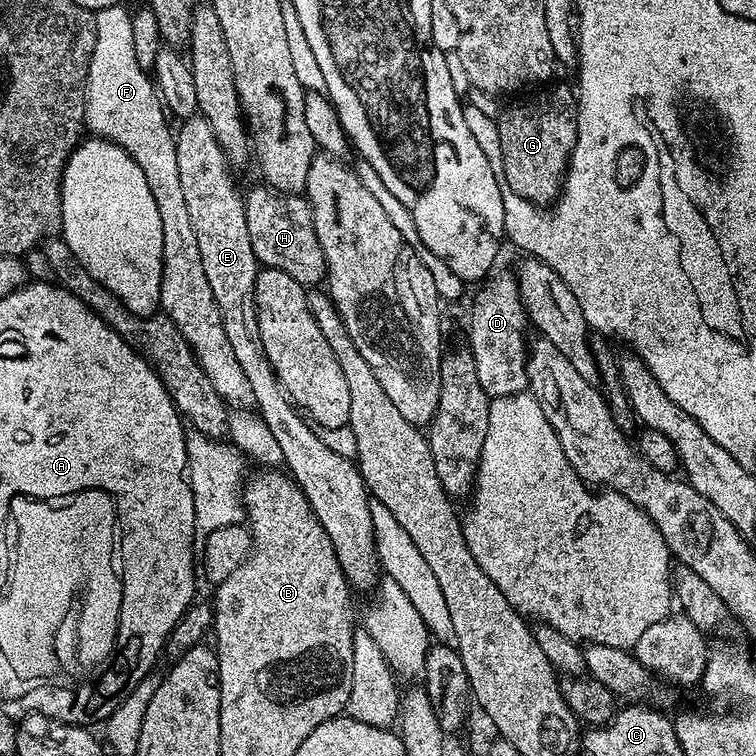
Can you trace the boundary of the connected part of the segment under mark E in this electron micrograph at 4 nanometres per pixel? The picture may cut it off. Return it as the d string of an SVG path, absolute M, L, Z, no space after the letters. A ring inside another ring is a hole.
M193 118L185 119L179 126L180 132L178 128L175 133L178 174L182 181L182 194L186 197L186 210L194 226L194 238L198 238L202 270L206 270L206 282L210 282L214 302L218 302L221 322L226 326L226 339L234 349L234 358L238 358L242 374L246 374L250 388L254 390L255 409L282 450L283 467L300 485L318 522L322 522L322 530L326 530L326 538L330 538L334 554L338 554L338 562L349 585L358 592L368 592L372 587L373 591L382 580L382 561L376 549L368 488L353 461L342 458L342 454L334 454L330 446L322 443L316 428L288 399L287 392L270 366L270 358L266 358L266 350L258 334L254 298L258 261L254 248L250 246L250 230L246 230L244 196L232 181L233 169L208 123L203 118Z

